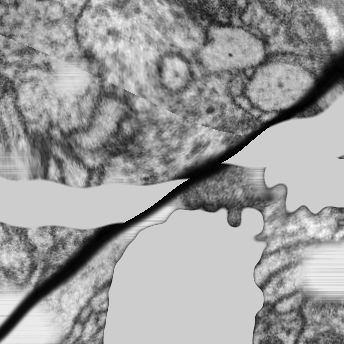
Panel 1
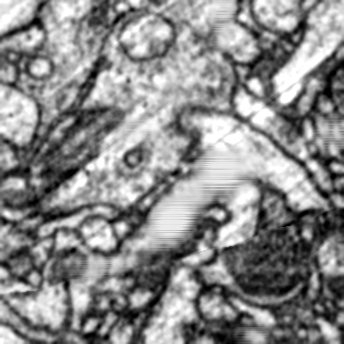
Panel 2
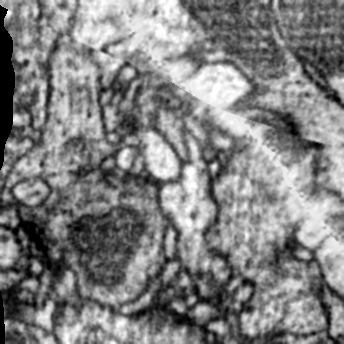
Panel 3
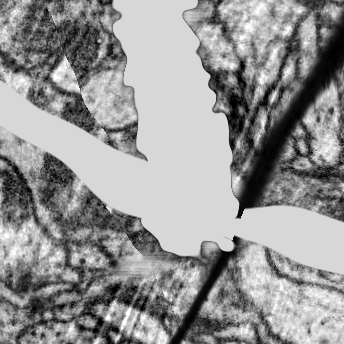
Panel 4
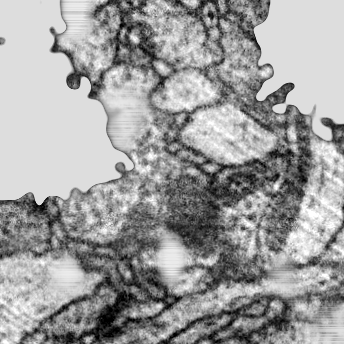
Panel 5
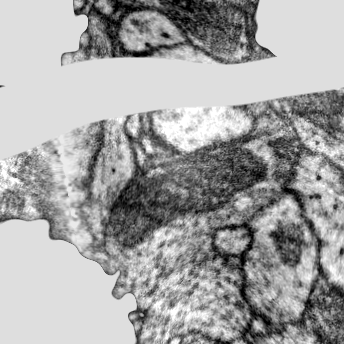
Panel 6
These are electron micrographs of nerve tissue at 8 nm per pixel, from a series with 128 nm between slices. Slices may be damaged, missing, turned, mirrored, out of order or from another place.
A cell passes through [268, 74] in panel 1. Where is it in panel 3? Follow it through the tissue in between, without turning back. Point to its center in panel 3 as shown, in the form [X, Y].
[214, 89]

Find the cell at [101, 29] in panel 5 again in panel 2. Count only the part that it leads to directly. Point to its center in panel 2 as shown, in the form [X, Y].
[162, 338]

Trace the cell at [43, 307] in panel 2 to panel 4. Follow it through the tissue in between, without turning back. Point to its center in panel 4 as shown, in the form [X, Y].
[1, 230]

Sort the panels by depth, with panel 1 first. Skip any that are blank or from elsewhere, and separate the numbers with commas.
1, 5, 4, 6, 3, 2

